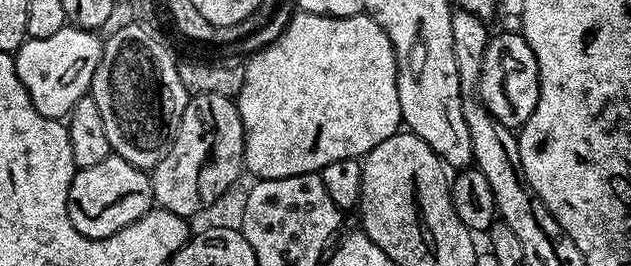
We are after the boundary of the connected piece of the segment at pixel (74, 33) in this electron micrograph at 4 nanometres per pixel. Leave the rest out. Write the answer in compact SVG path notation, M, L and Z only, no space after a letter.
M66 25L58 29L58 33L50 33L50 37L25 38L16 48L16 76L22 81L26 93L30 93L33 109L42 113L42 117L63 120L71 116L89 94L92 78L100 64L102 39L98 36L96 31Z

